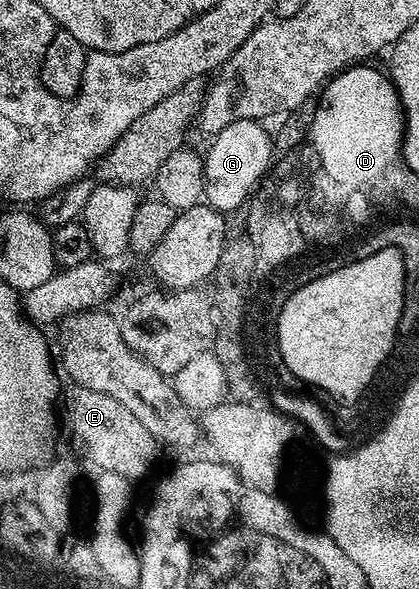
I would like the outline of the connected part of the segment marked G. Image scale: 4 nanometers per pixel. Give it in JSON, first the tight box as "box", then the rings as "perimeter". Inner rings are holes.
{"box":[203,118,273,212],"perimeter":[[[238,118],[233,124],[221,128],[221,132],[210,139],[211,147],[205,150],[203,159],[203,196],[206,205],[220,212],[238,211],[262,183],[273,165],[273,138],[269,132],[267,135],[263,125],[262,121],[253,118]]]}

